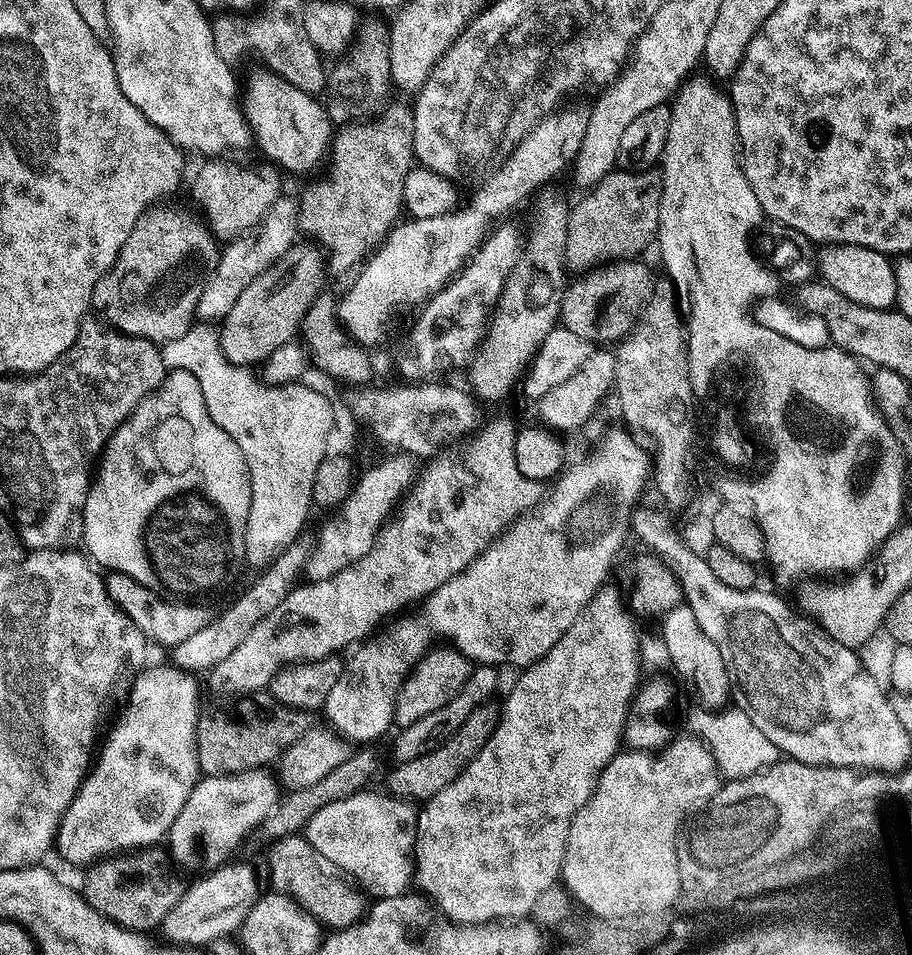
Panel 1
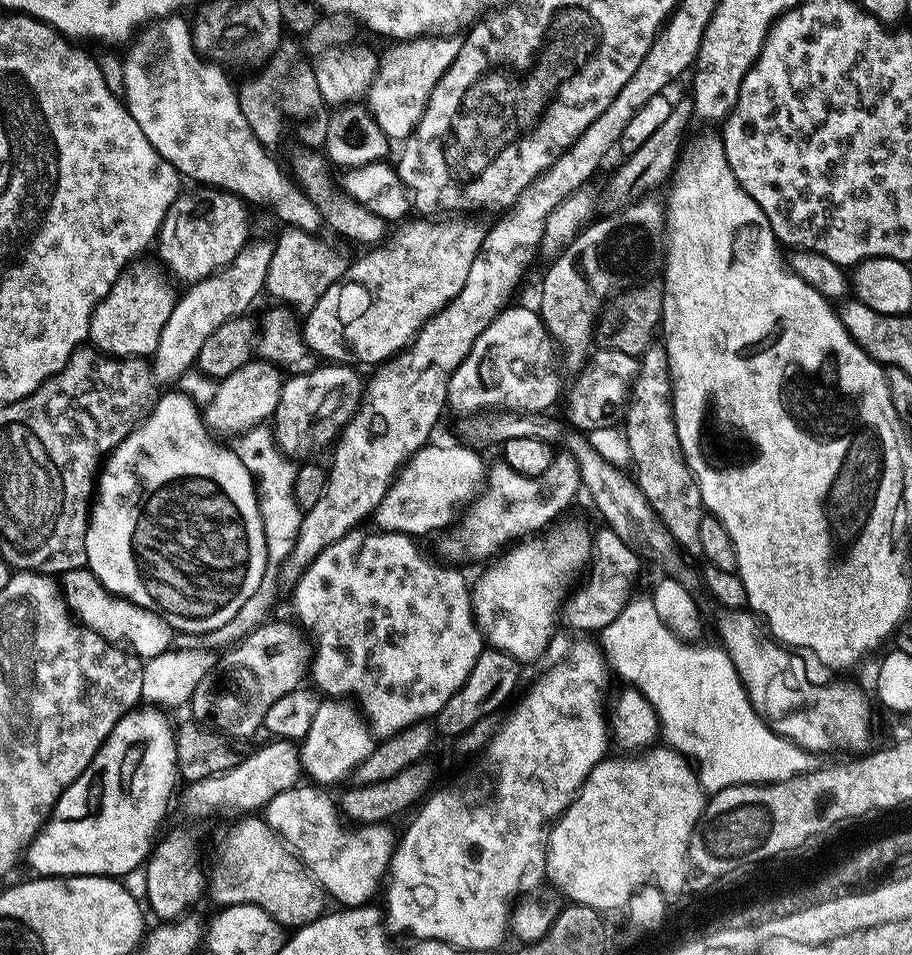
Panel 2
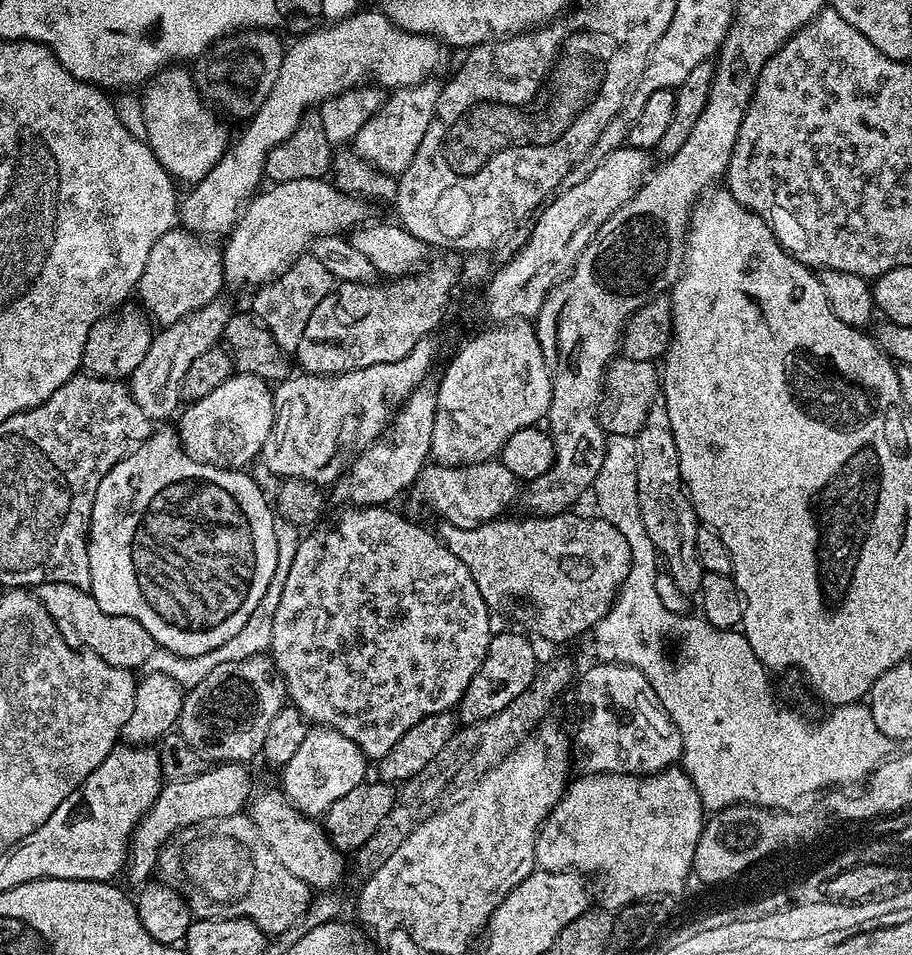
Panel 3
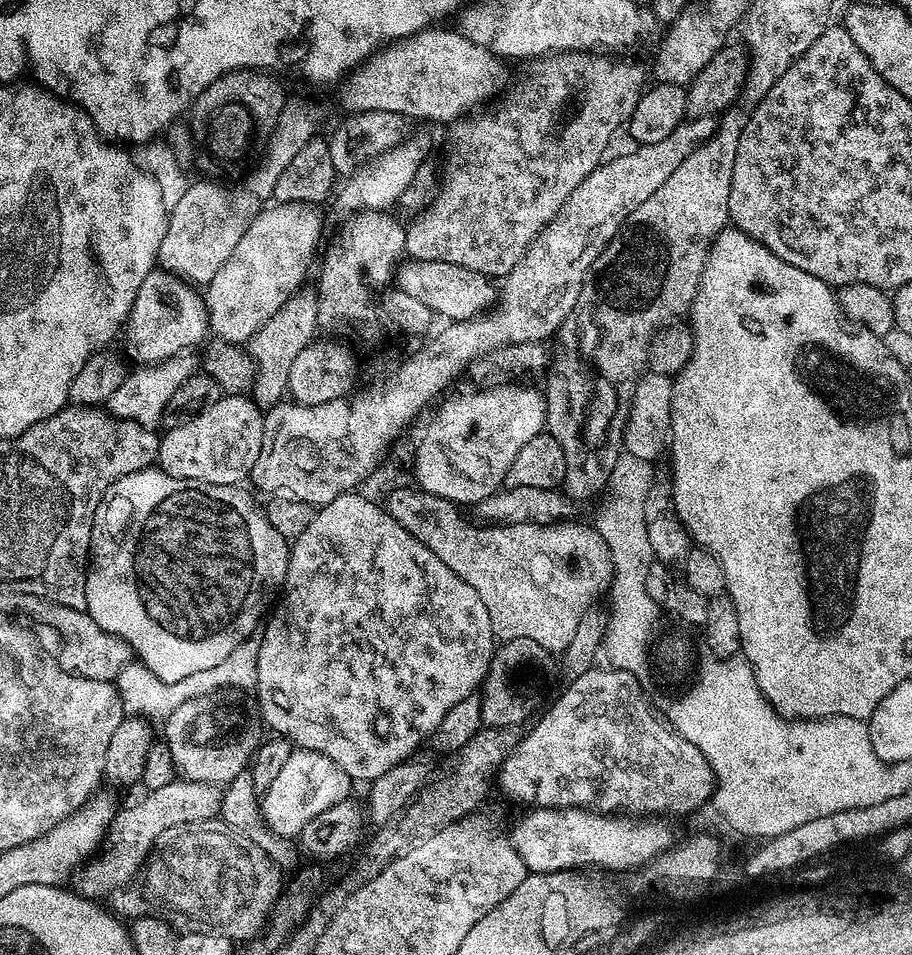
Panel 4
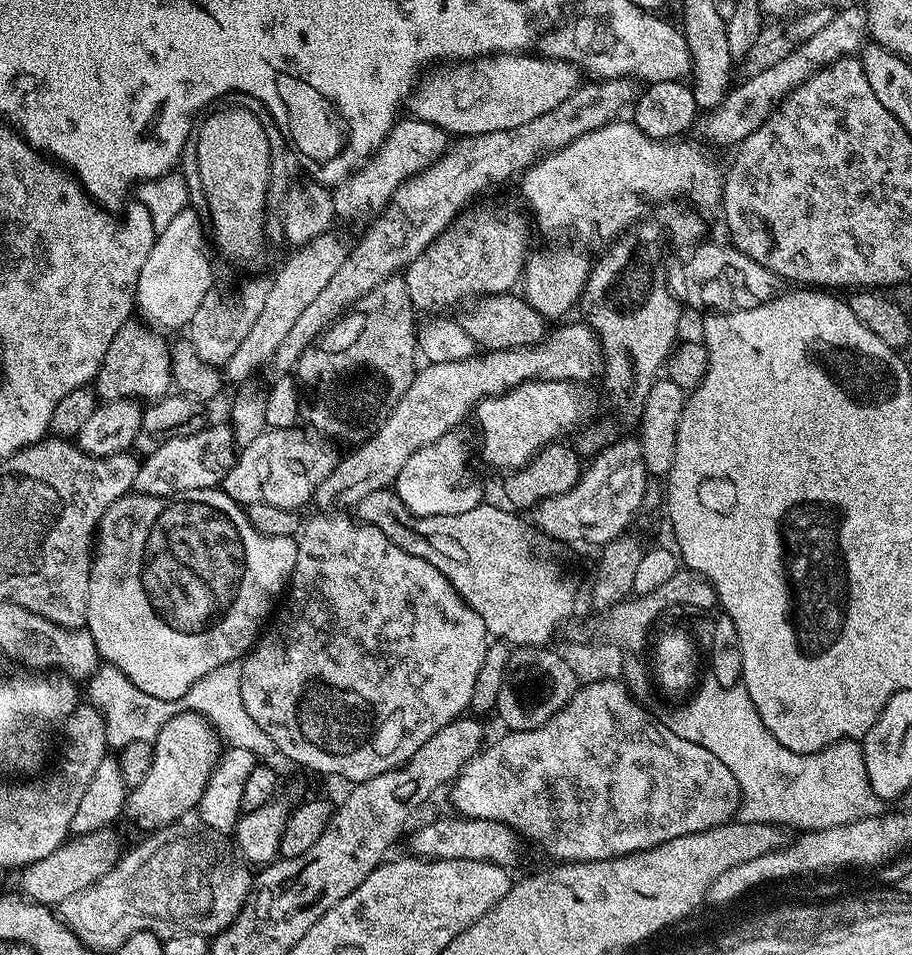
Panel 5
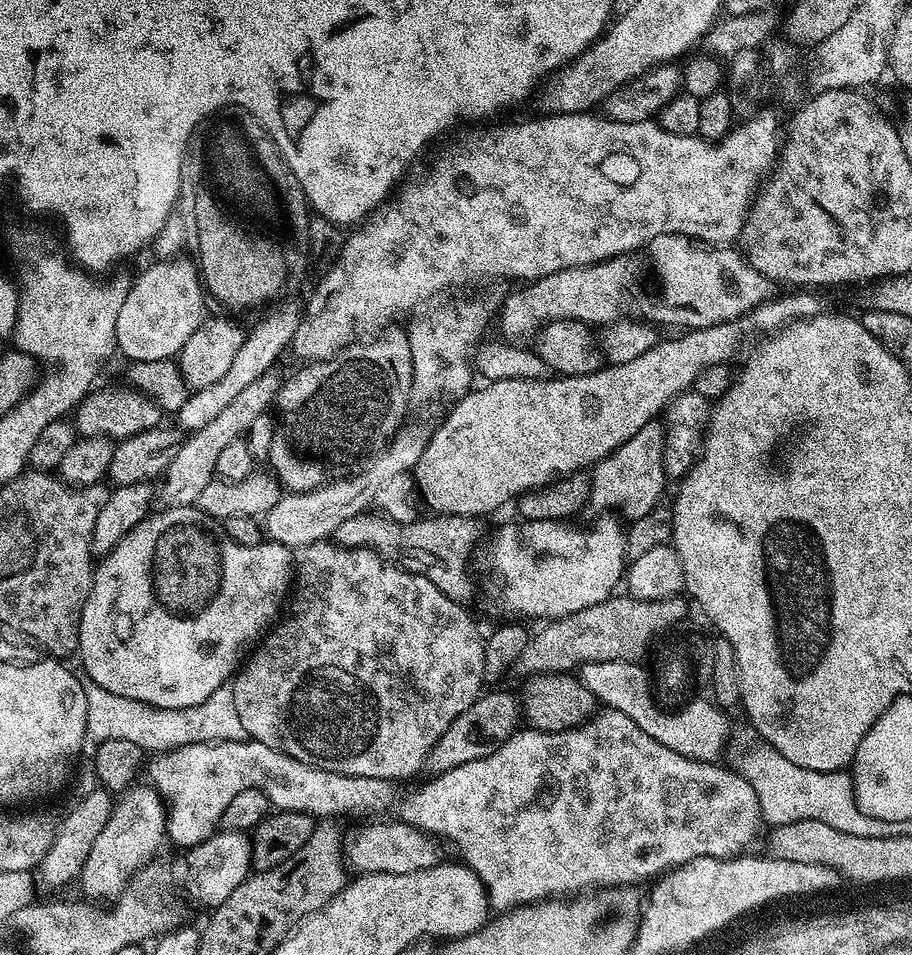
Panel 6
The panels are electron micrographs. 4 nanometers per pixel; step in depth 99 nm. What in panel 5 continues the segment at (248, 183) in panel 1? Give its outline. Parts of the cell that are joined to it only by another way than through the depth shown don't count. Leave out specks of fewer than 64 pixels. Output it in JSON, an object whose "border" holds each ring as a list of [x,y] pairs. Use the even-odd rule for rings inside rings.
{"border":[[[130,318],[114,334],[114,342],[106,349],[106,358],[102,358],[102,366],[98,370],[94,381],[94,391],[101,401],[116,399],[130,399],[139,402],[151,402],[160,400],[169,395],[173,387],[172,382],[172,353],[169,341],[159,331],[153,330],[139,319]]]}

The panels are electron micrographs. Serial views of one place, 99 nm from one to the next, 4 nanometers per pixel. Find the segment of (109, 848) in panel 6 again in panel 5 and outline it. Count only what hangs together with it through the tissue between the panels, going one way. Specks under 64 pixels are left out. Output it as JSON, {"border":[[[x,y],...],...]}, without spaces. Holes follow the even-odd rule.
{"border":[[[183,712],[166,722],[152,744],[152,766],[146,778],[129,791],[124,802],[124,816],[144,830],[175,825],[188,808],[195,809],[212,772],[220,763],[222,741],[215,728],[196,712]]]}

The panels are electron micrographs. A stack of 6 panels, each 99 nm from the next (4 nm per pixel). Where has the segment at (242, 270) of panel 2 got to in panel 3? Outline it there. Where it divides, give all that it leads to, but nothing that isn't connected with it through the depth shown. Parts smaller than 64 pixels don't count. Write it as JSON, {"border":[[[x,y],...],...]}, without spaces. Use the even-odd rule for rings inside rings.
{"border":[[[212,301],[191,315],[184,316],[178,323],[167,325],[153,335],[150,350],[128,380],[132,397],[150,420],[159,422],[173,414],[178,402],[181,403],[182,385],[191,363],[199,354],[204,354],[221,341],[225,326],[232,315],[221,302]]]}

